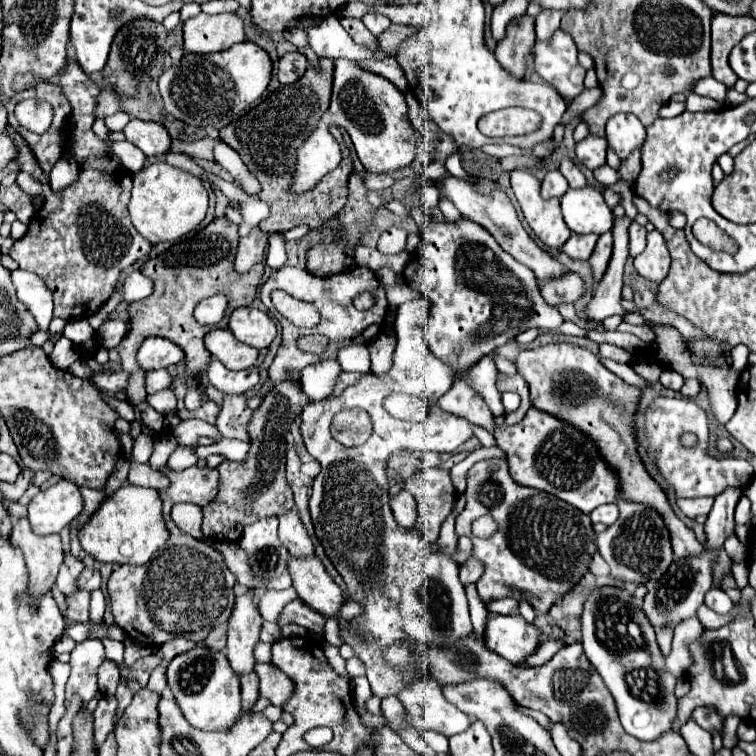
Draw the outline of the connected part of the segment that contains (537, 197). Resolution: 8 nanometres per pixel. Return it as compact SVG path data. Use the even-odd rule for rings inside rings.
M527 169L511 171L511 189L535 235L545 245L559 249L571 235L563 221L559 199L541 199L541 181Z

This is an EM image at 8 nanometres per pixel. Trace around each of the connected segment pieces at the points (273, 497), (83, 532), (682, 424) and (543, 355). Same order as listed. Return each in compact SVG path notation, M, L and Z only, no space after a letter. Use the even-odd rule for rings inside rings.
M277 383L269 389L259 409L253 413L249 423L251 451L243 463L223 461L219 471L217 499L203 507L201 531L207 539L237 541L249 523L265 517L283 515L293 507L293 493L285 479L285 435L291 429L291 421L301 415L307 395L291 383Z
M123 485L107 497L93 517L79 529L81 547L97 561L143 565L167 541L167 531L161 519L161 495L157 489Z
M657 397L645 411L645 433L649 441L647 453L655 459L659 473L663 479L675 489L677 499L685 497L715 497L725 487L737 487L738 483L749 483L754 477L754 470L749 461L723 455L709 455L709 425L707 413L691 403L691 399L679 397ZM683 431L691 431L699 437L699 445L695 449L685 449L679 443L679 435Z
M569 343L525 349L517 355L515 367L519 375L529 383L533 407L547 411L557 419L581 429L597 443L601 455L605 455L605 461L619 473L623 499L649 503L649 507L655 507L661 513L671 531L671 545L677 557L693 557L705 551L703 545L695 539L693 531L675 517L665 493L649 477L637 455L637 441L633 435L633 415L641 397L641 391L637 387L625 383L609 369L605 369L597 355L593 355L591 351Z

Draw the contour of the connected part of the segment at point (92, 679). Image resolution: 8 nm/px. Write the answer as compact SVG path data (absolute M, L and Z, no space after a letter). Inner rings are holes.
M87 639L71 651L71 677L65 687L65 707L69 707L73 695L79 695L83 703L89 703L99 693L97 667L105 659L103 643Z

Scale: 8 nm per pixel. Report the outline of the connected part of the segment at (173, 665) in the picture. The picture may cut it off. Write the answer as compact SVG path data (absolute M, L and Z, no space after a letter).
M197 645L177 657L167 665L167 685L183 711L185 719L199 729L219 731L229 729L241 715L241 691L239 679L229 667L225 653L213 651L205 645Z

